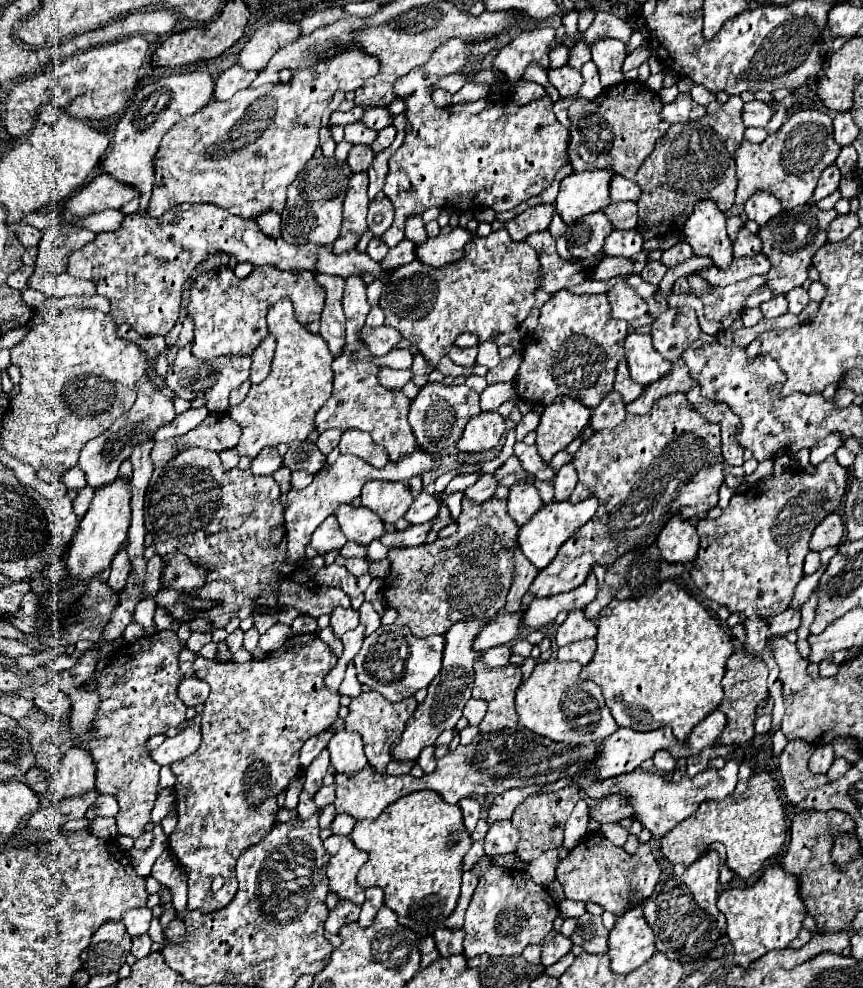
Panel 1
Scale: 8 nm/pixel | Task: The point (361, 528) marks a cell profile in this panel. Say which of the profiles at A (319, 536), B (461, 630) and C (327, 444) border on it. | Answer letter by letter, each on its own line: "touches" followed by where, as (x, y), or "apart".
A: touches (341, 528)
B: apart
C: apart

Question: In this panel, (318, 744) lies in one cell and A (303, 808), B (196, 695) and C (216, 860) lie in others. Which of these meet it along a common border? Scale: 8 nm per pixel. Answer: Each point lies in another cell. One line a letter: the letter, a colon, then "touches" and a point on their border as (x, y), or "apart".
A: apart
B: apart
C: touches (305, 742)

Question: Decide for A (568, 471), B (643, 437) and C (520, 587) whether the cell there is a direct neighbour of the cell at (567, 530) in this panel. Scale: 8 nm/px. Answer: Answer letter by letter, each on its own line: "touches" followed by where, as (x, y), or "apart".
A: touches (560, 501)
B: touches (578, 529)
C: touches (527, 558)

